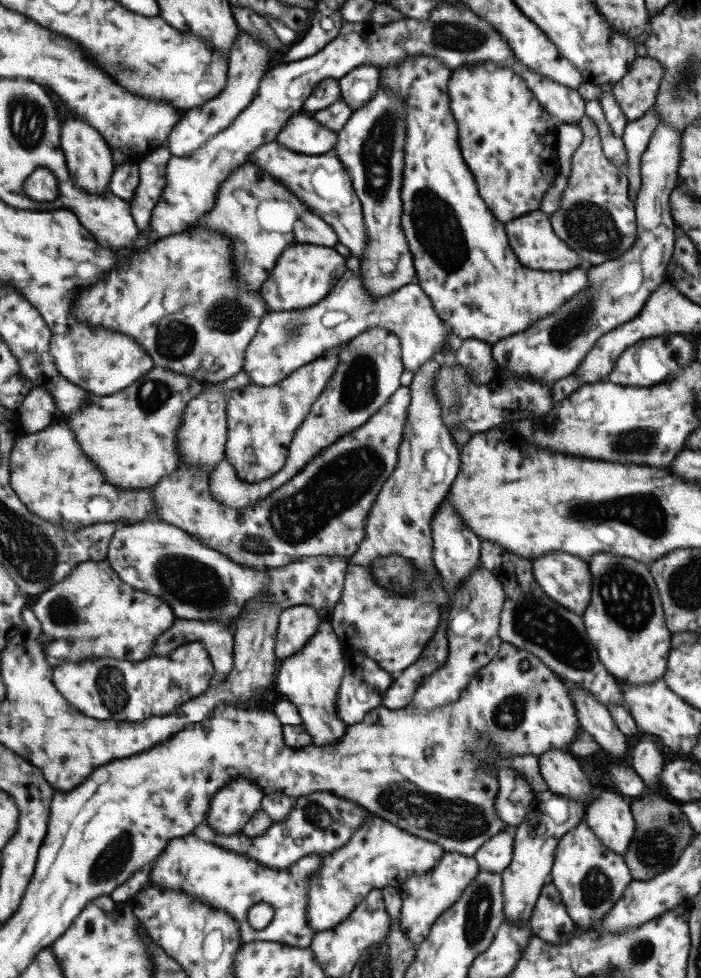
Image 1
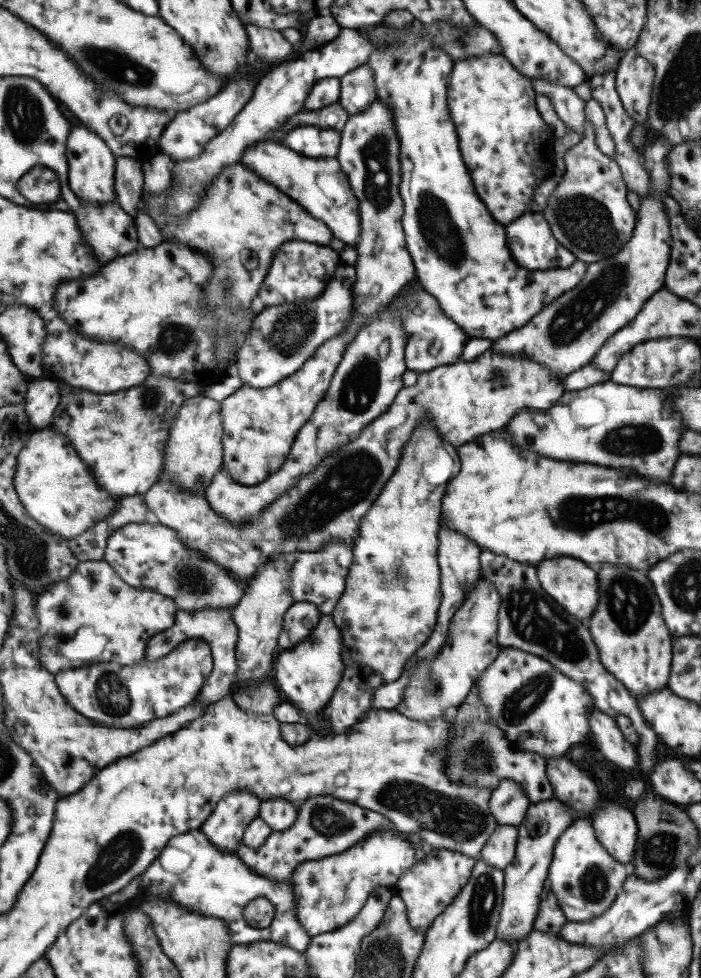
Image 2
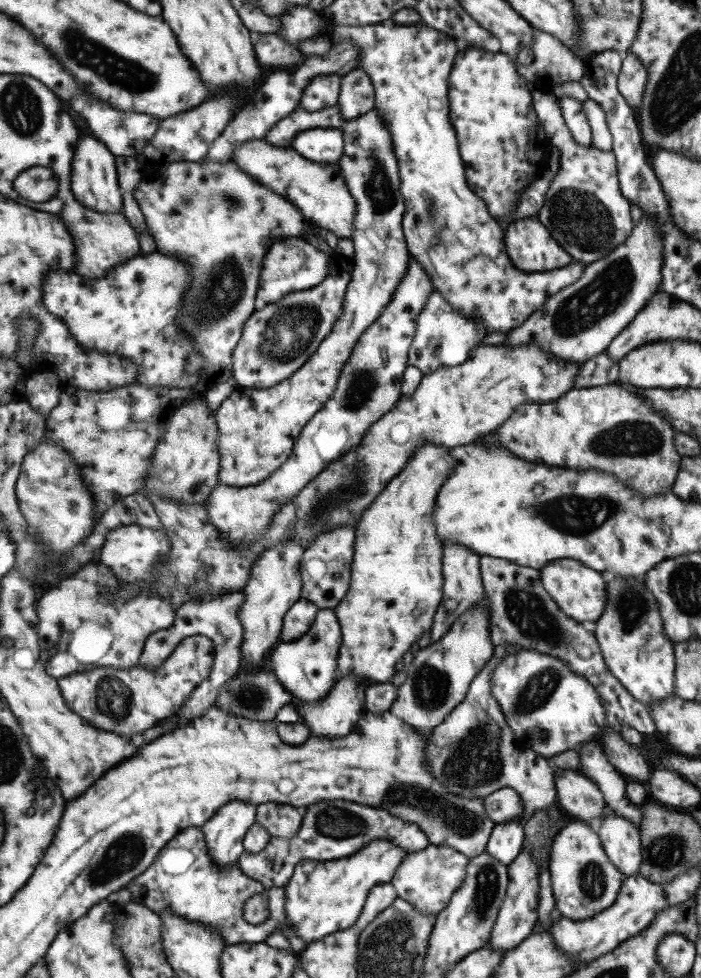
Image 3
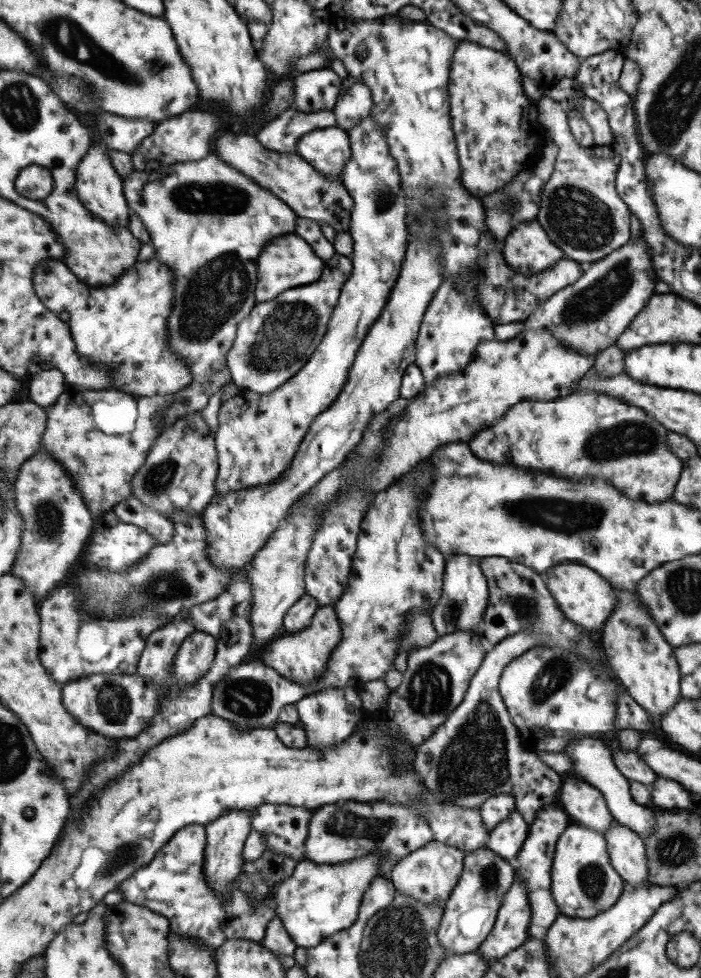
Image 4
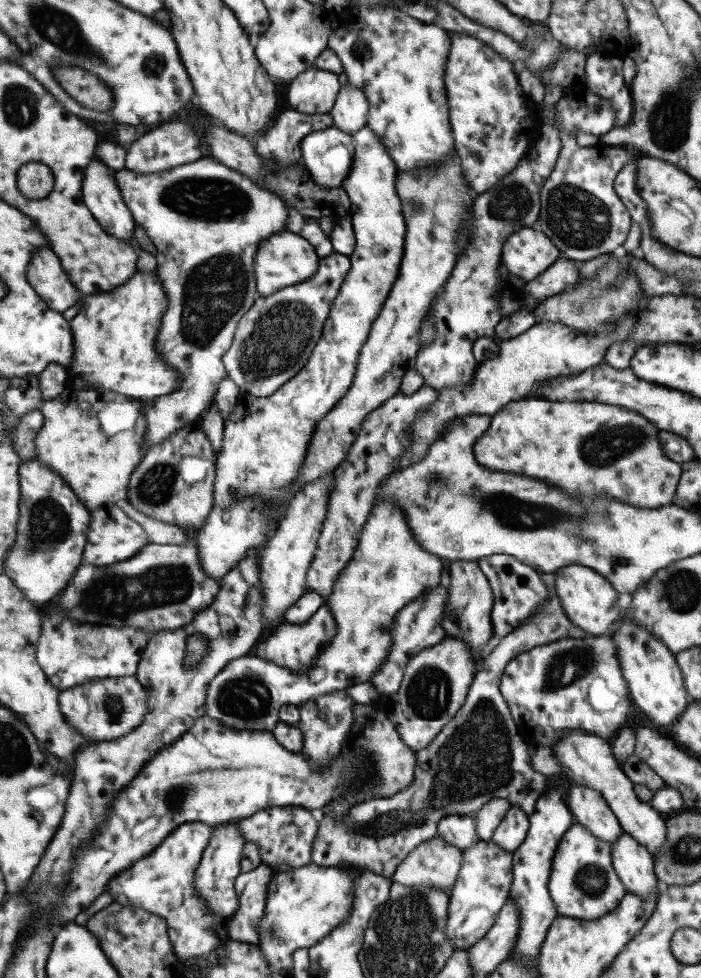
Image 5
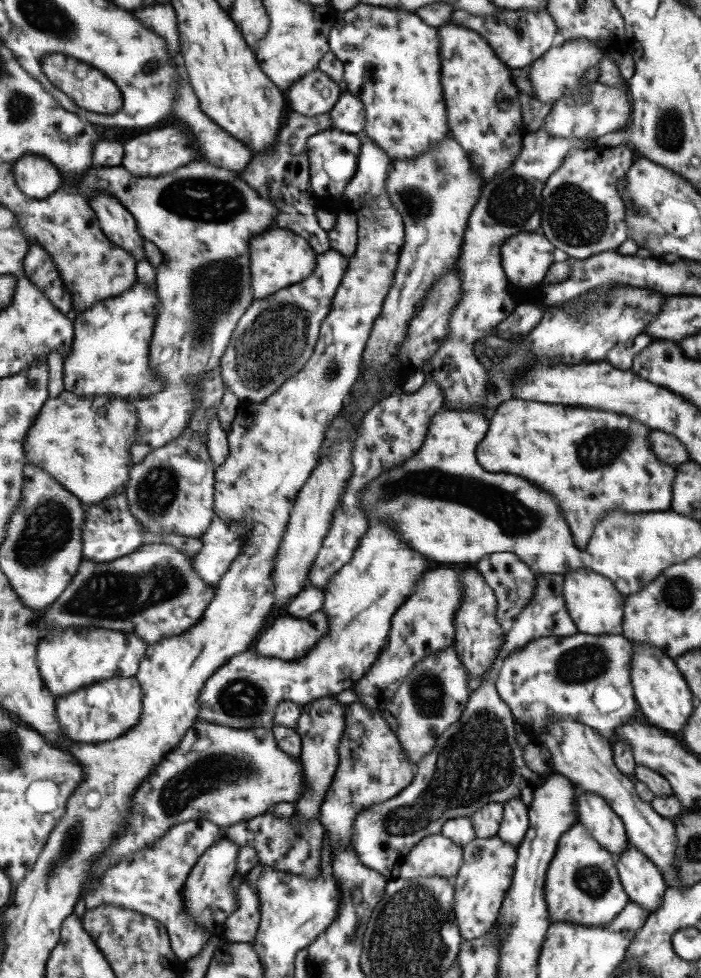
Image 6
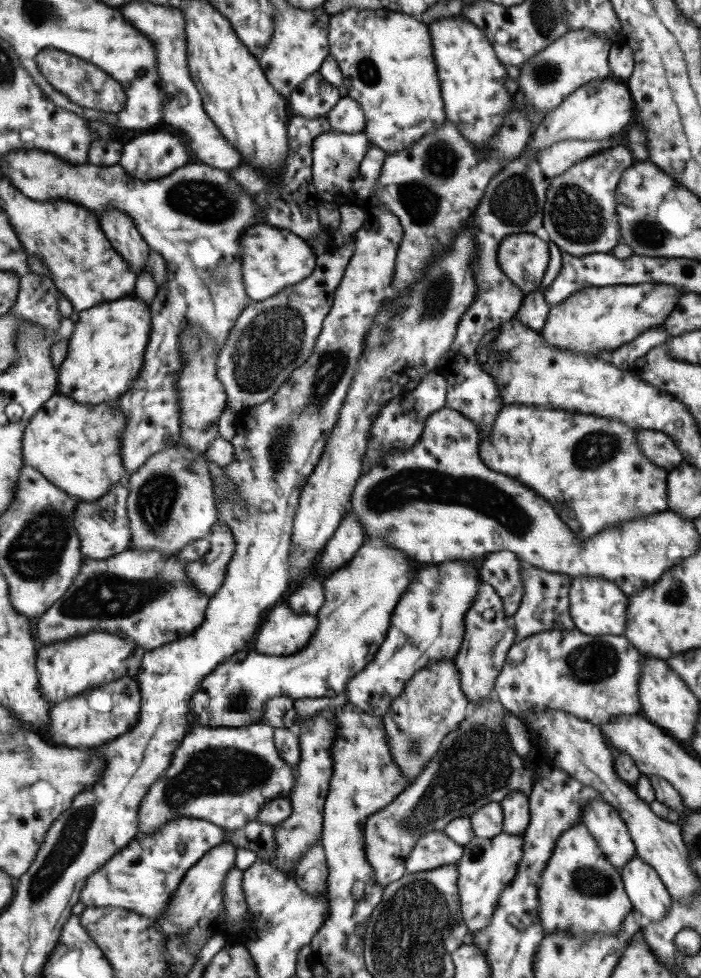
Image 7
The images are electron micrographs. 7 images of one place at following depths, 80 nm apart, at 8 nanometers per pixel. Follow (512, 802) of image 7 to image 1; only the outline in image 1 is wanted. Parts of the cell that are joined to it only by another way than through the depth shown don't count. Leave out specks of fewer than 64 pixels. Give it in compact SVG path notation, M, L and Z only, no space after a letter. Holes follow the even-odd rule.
M507 828L485 840L472 856L478 870L500 874L511 863L513 839L512 829Z

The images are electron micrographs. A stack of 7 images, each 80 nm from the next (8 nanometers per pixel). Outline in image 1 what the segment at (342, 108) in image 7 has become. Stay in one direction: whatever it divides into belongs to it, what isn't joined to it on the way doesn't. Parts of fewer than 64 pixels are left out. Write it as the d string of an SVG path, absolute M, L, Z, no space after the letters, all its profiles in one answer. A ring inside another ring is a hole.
M359 65L337 81L340 99L353 111L376 94L380 86L380 72L373 65Z

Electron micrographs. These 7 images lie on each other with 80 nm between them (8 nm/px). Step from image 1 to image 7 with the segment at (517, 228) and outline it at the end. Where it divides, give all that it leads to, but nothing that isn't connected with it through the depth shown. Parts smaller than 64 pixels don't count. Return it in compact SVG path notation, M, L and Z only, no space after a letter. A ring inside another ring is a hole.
M534 233L507 235L497 246L501 273L526 294L538 289L549 262L549 247Z

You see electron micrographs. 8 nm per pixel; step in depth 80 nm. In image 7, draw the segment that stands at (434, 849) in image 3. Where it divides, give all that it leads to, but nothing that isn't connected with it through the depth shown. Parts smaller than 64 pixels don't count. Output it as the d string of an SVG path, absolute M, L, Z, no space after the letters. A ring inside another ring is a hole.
M428 830L416 839L416 843L404 861L404 870L405 873L415 874L435 870L443 865L456 866L461 856L462 846L455 844L442 830Z

